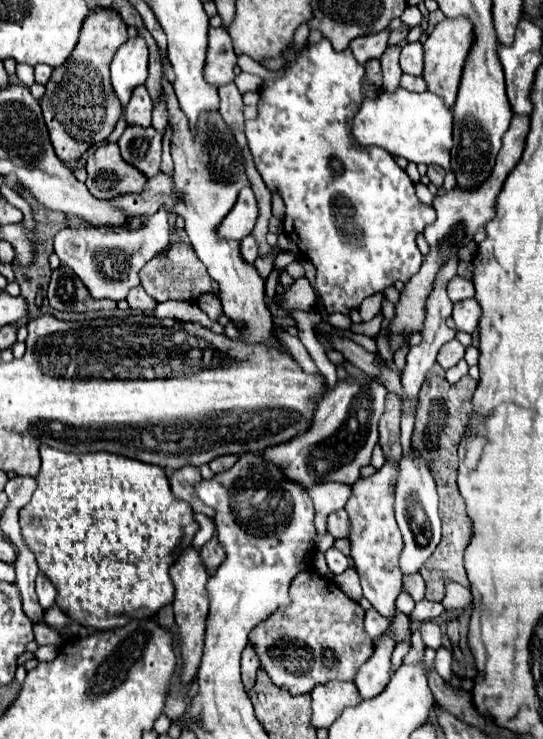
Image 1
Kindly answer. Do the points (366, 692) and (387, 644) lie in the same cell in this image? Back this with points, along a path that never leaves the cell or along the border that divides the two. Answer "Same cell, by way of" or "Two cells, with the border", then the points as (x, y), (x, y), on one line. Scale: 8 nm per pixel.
Same cell, by way of (368, 690)

